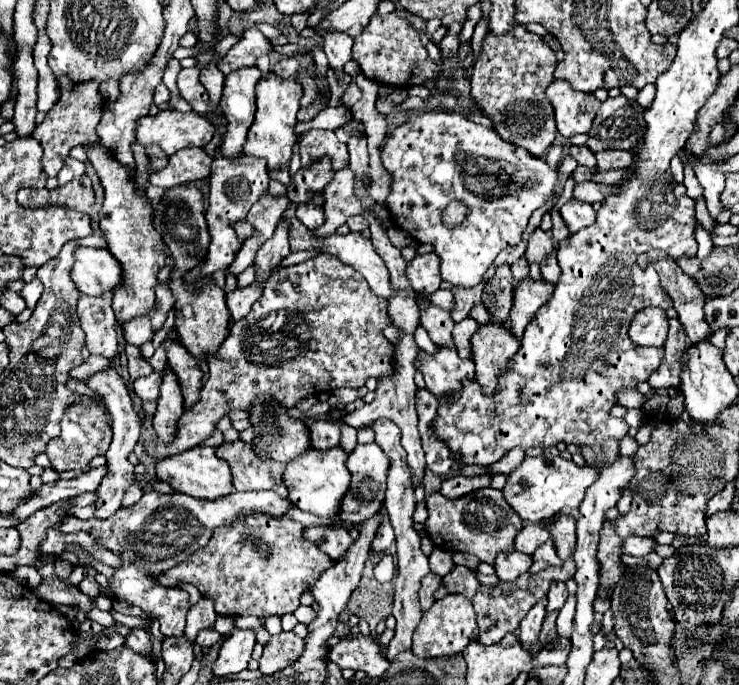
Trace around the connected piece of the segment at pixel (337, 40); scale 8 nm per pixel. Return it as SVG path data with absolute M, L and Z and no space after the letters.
M336 30L324 36L324 52L328 58L328 68L334 70L336 80L344 78L344 66L346 62L352 60L352 44L354 44L352 36Z

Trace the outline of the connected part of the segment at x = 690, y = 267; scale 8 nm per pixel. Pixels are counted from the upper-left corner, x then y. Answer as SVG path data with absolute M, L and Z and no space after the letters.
M682 256L682 258L676 258L676 264L678 264L688 276L692 276L692 272L696 270L696 266L700 266L700 260L698 260L698 256Z

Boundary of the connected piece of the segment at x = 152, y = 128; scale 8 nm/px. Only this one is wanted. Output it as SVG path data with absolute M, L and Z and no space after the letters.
M162 110L158 112L156 116L144 116L140 118L138 122L138 128L136 128L136 140L142 144L142 146L148 146L148 144L160 144L162 150L172 156L176 154L178 150L182 148L190 148L190 146L206 146L212 136L216 134L216 128L200 114L196 112L188 112L188 114L182 114L178 110Z

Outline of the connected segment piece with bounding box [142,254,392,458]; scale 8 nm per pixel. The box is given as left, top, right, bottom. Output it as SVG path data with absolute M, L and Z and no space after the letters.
M326 254L274 272L266 280L262 296L254 302L252 314L248 314L248 318L242 318L240 322L234 322L216 354L208 356L210 378L202 388L200 402L180 416L178 436L170 444L146 436L142 442L144 452L150 458L168 458L190 450L214 432L214 424L220 418L228 416L228 412L234 408L244 410L244 406L248 406L252 398L276 398L278 402L282 402L282 406L294 408L308 396L334 392L338 388L362 388L370 376L380 378L382 374L390 374L392 344L382 334L382 330L390 326L386 306L386 300L372 294L368 282L364 282L364 278L356 274L356 270L344 266L342 262L336 262L336 258L328 258Z

